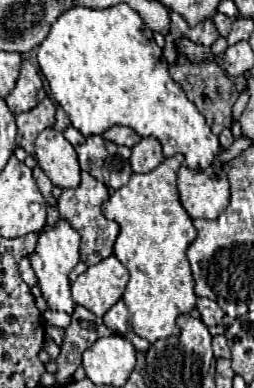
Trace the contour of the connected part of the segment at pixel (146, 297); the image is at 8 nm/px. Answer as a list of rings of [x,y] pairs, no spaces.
[[[173,155],[149,173],[133,173],[129,183],[117,189],[101,207],[103,215],[117,221],[121,227],[115,241],[115,257],[131,275],[123,293],[123,301],[129,309],[129,325],[149,343],[155,343],[161,337],[177,335],[179,327],[175,319],[183,313],[189,313],[197,301],[193,293],[195,283],[185,255],[197,231],[191,223],[191,217],[179,203],[175,185],[181,165],[183,155]]]

